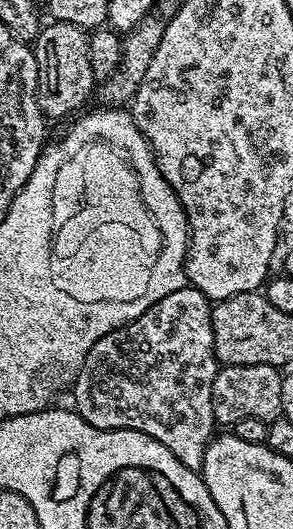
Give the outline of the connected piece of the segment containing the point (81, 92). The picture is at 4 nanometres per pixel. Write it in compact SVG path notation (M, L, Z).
M49 22L42 27L35 41L37 53L37 101L46 117L72 117L76 108L86 107L85 99L95 92L89 57L89 32L67 22Z

